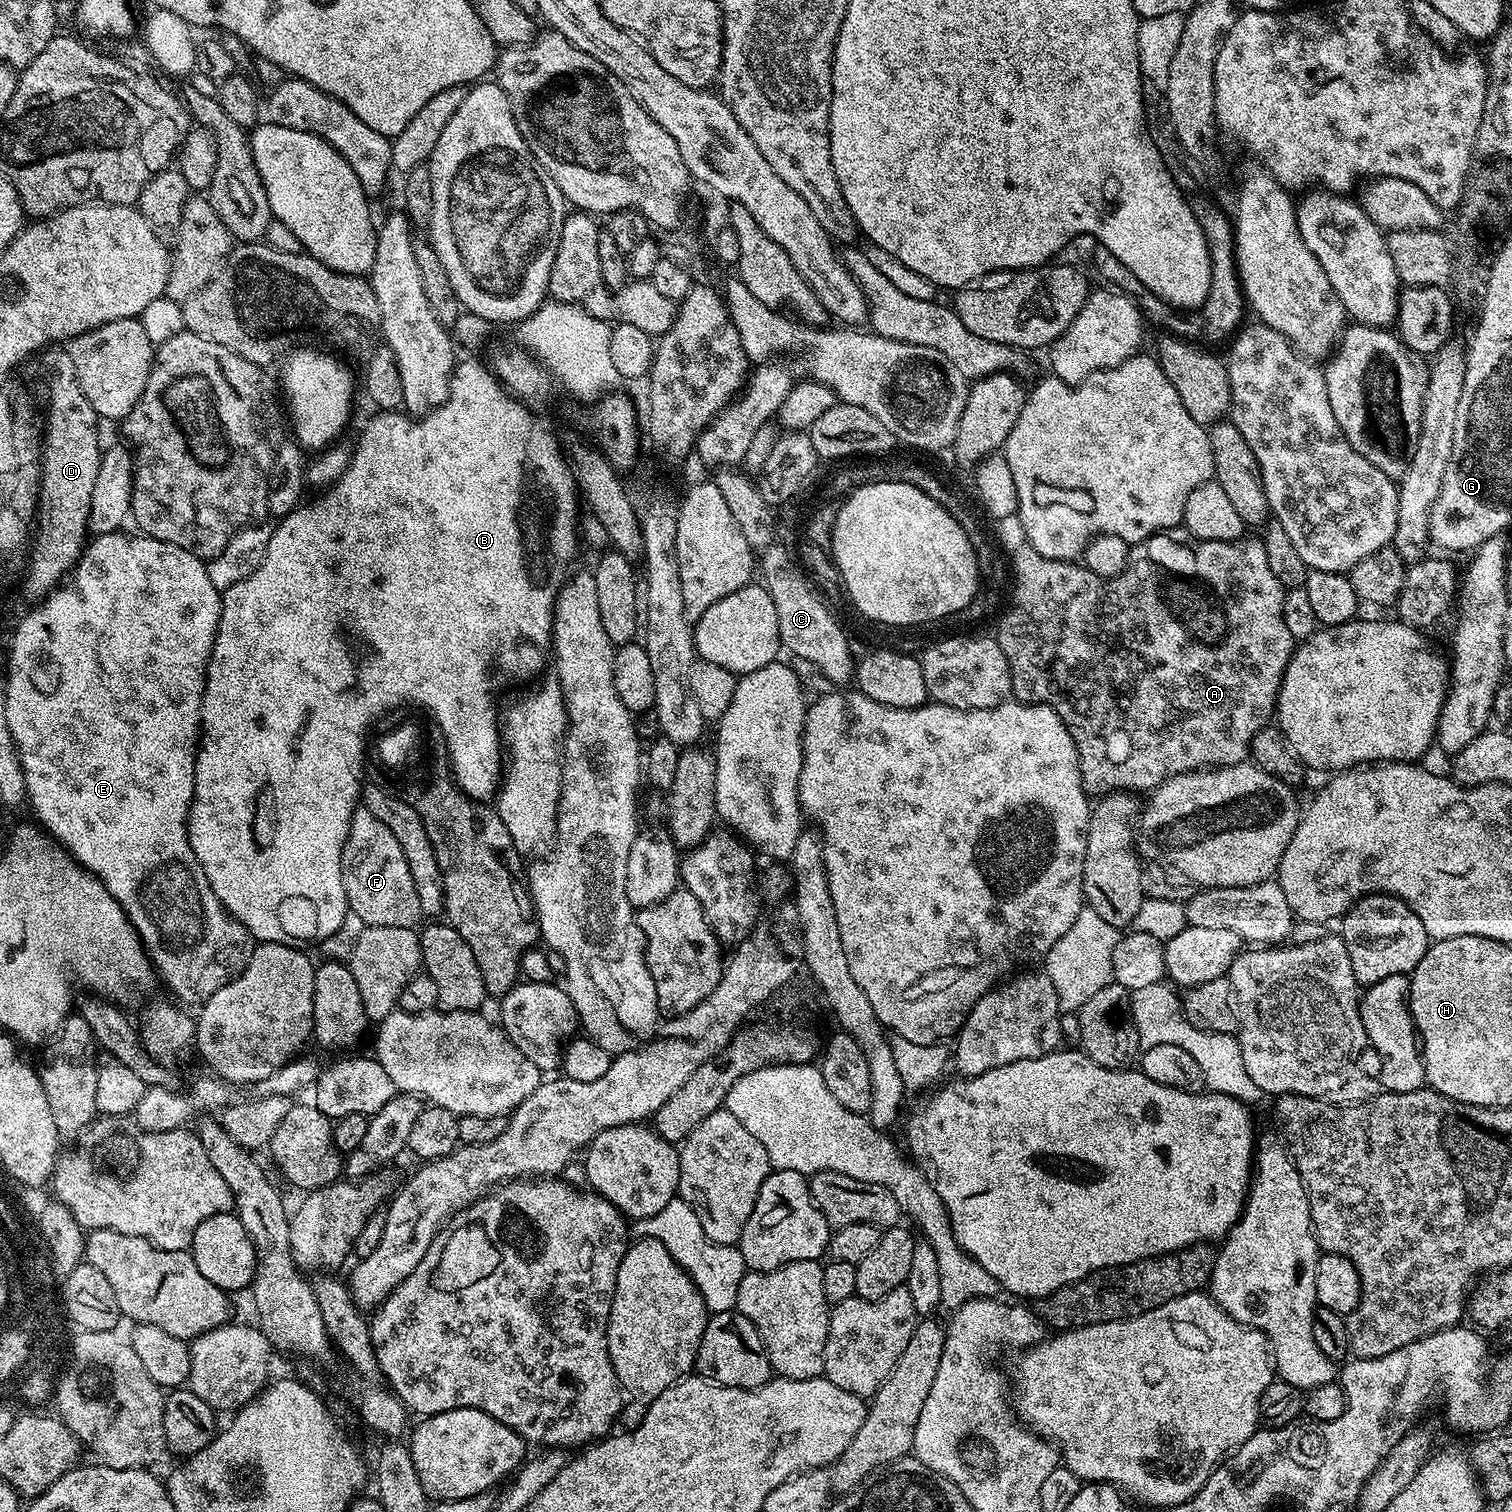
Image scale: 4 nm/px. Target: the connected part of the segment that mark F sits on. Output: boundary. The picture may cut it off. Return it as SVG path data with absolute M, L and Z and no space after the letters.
M363 806L357 807L352 815L348 837L344 843L342 854L342 882L346 890L348 907L369 928L378 926L398 926L399 928L416 928L421 923L418 906L418 890L414 890L414 878L410 878L410 866L406 866L406 854L402 854L402 846L398 846L398 838L390 834L390 826L386 826L378 818L370 814Z

